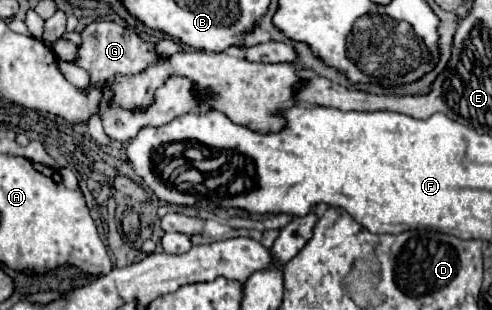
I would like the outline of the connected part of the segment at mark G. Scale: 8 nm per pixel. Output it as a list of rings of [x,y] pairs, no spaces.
[[[94,22],[84,28],[82,38],[84,38],[84,42],[78,50],[80,58],[76,60],[76,64],[90,72],[92,84],[100,84],[106,78],[112,78],[114,74],[136,74],[136,72],[144,70],[150,62],[160,58],[154,52],[154,46],[150,42],[140,40],[132,30],[122,28],[114,22]]]

